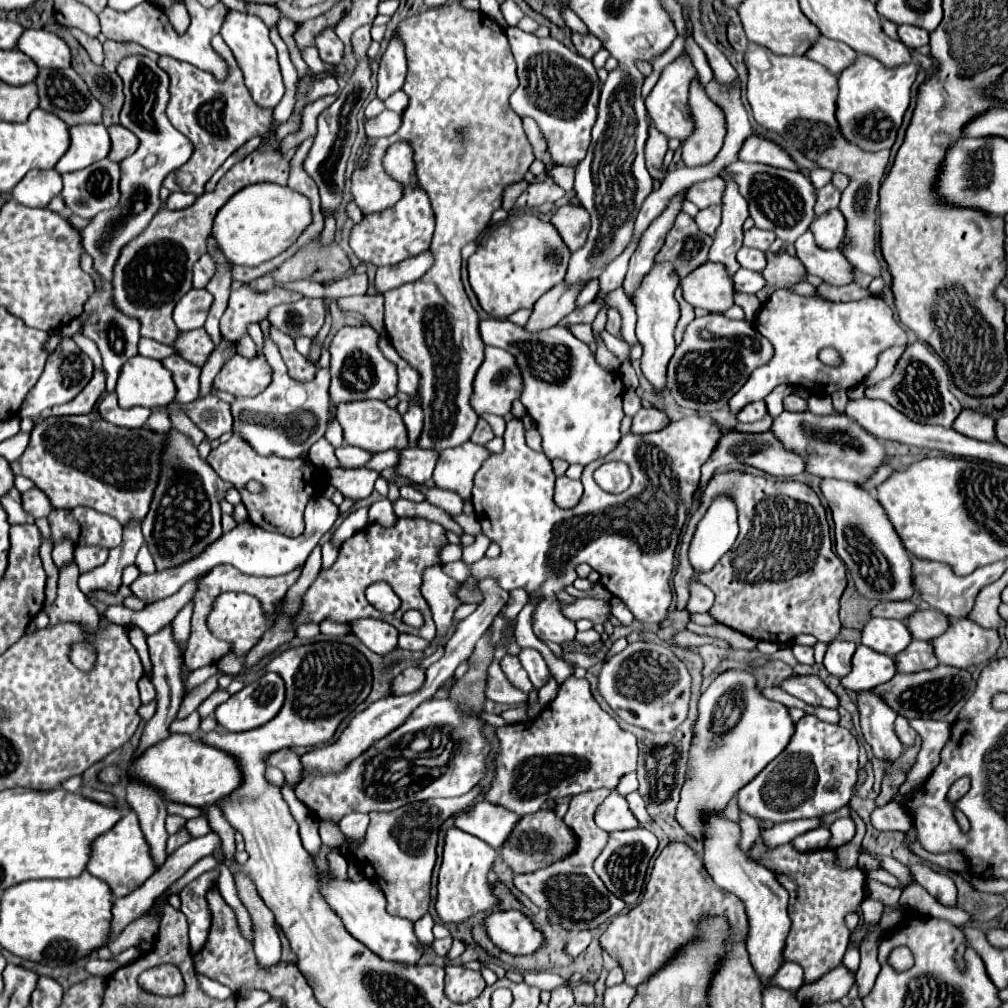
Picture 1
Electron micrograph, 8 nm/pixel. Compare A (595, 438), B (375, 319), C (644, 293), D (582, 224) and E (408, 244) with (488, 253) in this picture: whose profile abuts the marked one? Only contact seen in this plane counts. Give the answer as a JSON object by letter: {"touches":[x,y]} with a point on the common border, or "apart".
{"A":{"touches":[498,318]},"B":"apart","C":"apart","D":{"touches":[559,235]},"E":"apart"}

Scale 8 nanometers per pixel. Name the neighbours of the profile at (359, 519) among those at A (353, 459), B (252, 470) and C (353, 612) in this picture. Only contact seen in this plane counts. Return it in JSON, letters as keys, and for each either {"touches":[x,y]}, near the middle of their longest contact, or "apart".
{"A":"apart","B":"apart","C":{"touches":[353,534]}}

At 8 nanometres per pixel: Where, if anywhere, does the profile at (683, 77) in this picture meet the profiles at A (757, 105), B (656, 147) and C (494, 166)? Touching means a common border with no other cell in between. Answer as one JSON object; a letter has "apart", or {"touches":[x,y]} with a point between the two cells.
{"A":"apart","B":{"touches":[660,131]},"C":"apart"}

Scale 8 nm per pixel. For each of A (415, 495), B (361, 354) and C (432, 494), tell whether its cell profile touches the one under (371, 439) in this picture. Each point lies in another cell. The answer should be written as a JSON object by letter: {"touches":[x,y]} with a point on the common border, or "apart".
{"A":"apart","B":{"touches":[361,399]},"C":"apart"}

